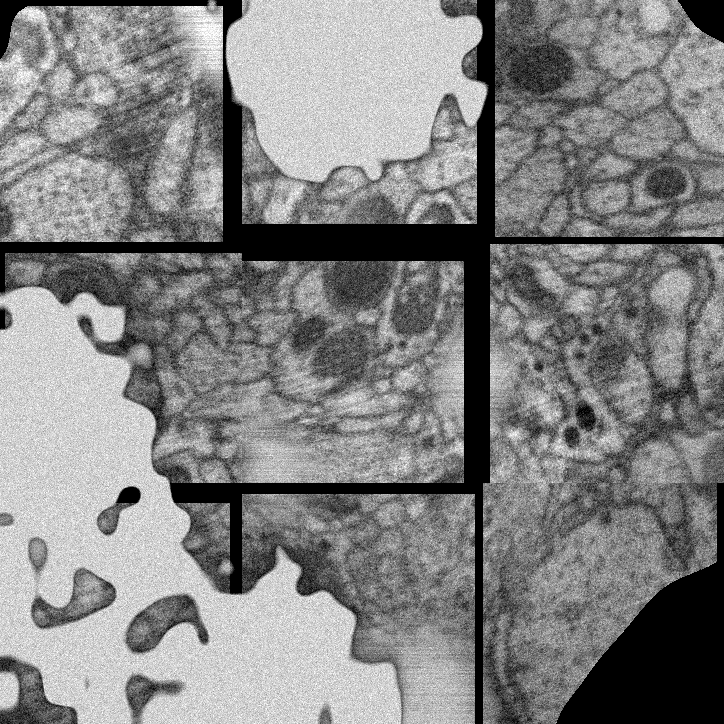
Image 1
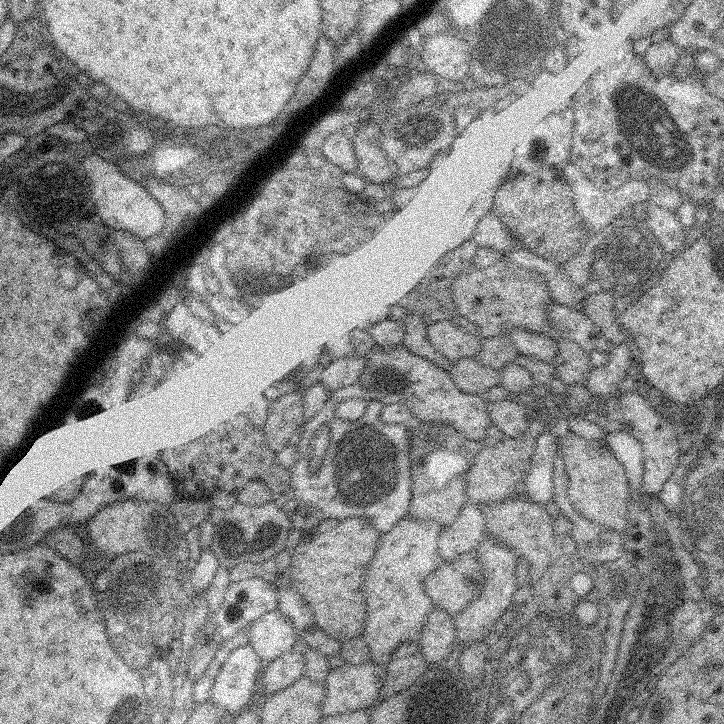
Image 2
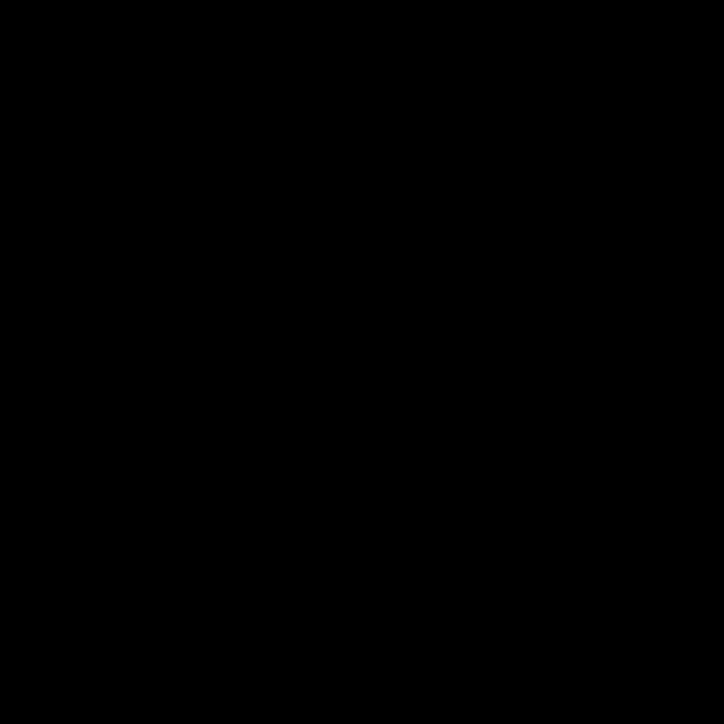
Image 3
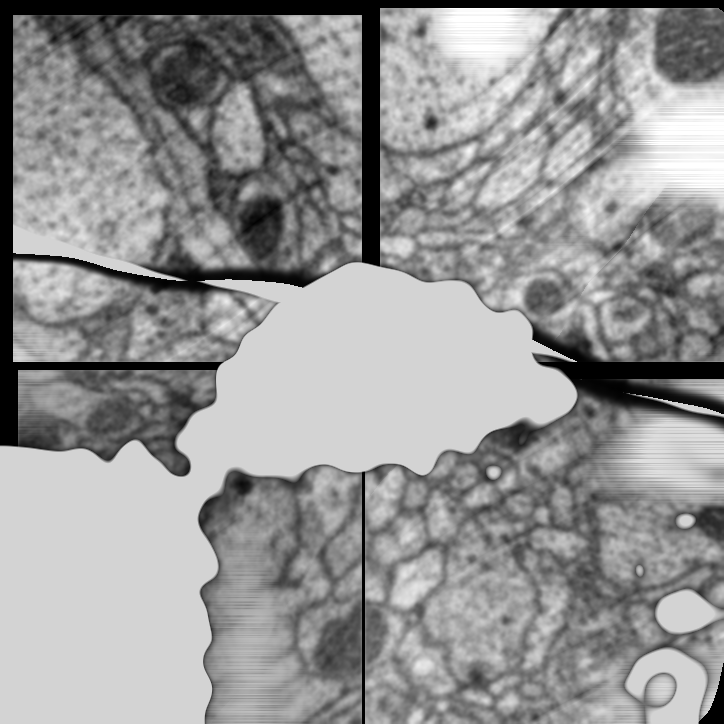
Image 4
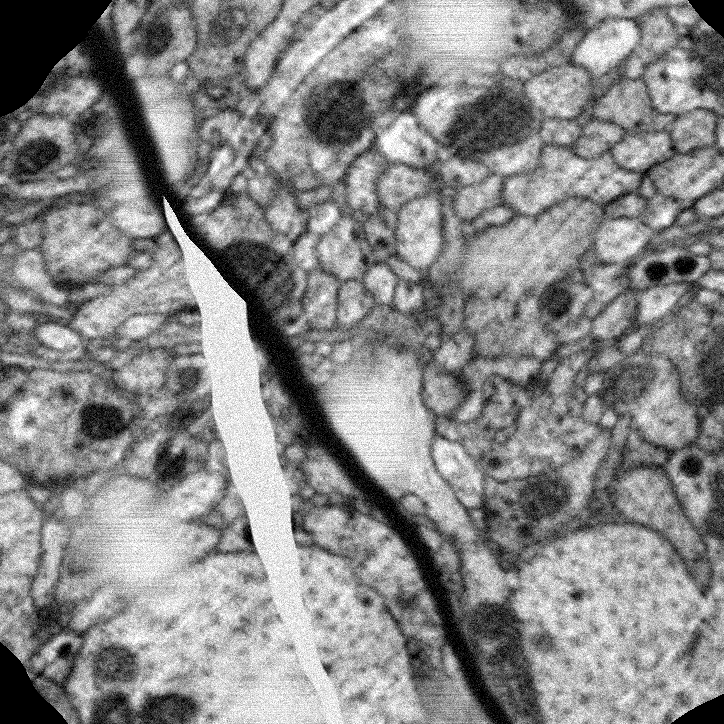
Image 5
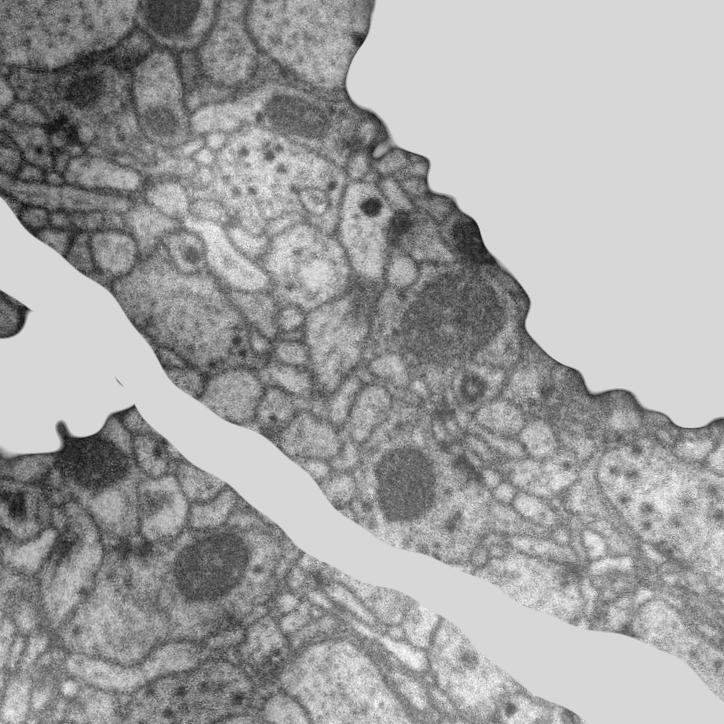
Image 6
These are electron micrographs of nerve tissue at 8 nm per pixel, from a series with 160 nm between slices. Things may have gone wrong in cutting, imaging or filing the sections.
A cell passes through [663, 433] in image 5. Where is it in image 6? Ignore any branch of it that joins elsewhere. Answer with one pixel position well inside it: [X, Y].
[157, 94]

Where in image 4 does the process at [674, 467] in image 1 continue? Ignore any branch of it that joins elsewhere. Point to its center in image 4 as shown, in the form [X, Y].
[59, 346]

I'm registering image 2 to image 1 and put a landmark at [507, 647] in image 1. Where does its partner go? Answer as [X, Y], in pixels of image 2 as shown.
[80, 251]

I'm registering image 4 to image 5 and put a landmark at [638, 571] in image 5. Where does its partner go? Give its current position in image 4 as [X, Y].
[49, 298]

